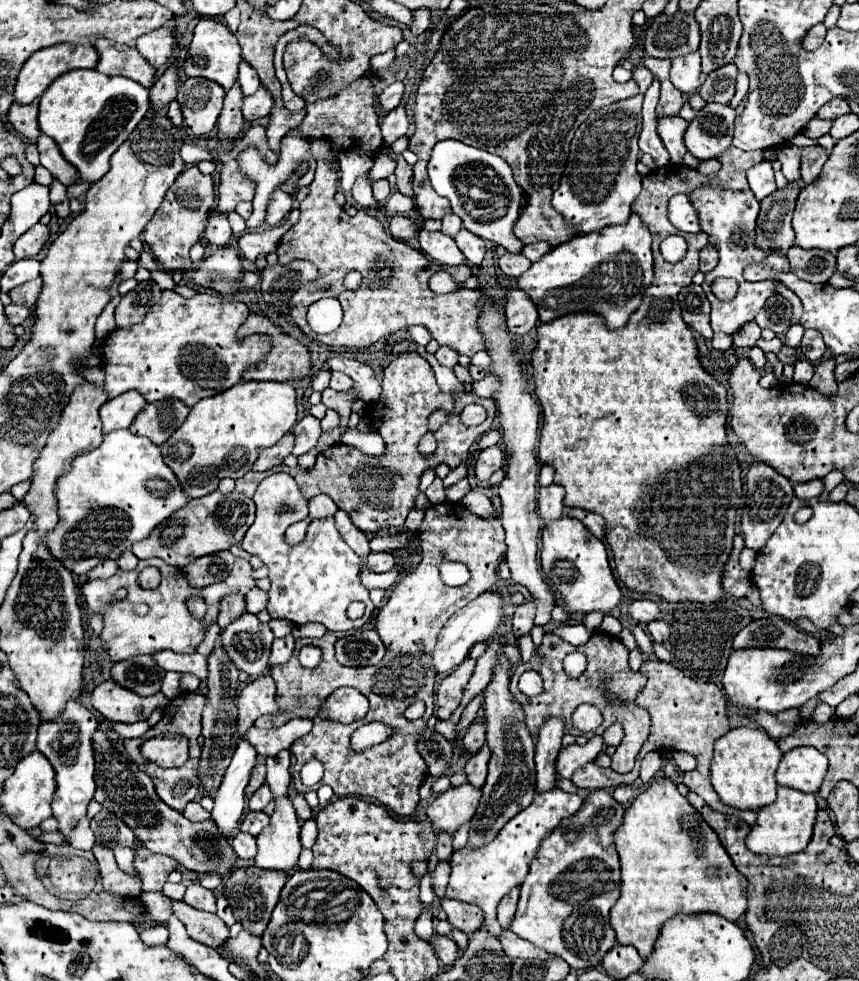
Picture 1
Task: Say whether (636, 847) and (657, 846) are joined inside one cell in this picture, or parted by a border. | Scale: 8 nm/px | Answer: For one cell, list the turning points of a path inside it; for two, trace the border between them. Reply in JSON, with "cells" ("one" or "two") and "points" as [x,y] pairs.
{"cells":"one","points":[[647,845]]}

